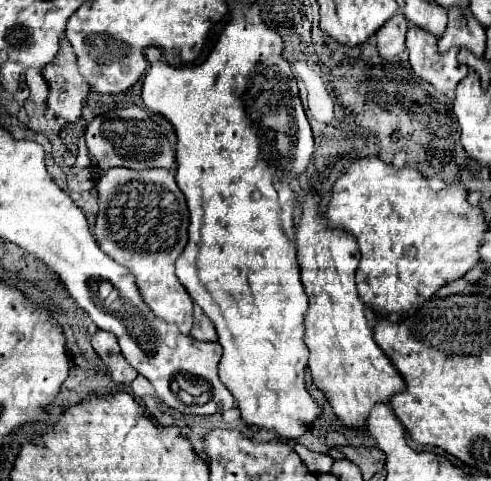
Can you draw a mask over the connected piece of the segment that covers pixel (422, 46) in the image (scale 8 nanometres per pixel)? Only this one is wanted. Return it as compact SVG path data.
M409 26L407 32L407 50L413 72L435 86L439 94L453 96L457 84L469 74L465 64L457 62L457 50L449 50L447 54L437 52L437 40Z

